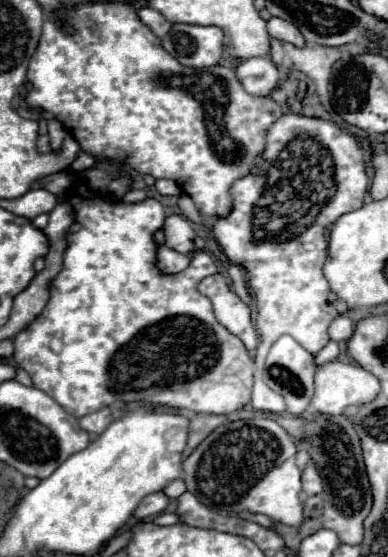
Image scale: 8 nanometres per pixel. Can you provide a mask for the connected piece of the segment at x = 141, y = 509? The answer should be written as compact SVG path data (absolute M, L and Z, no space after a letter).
M163 491L151 493L151 495L147 495L147 497L139 503L139 507L135 509L135 519L139 519L139 521L141 521L141 519L151 519L151 517L159 515L161 511L165 511L167 503L169 503L169 499L167 499L167 495L165 495Z

